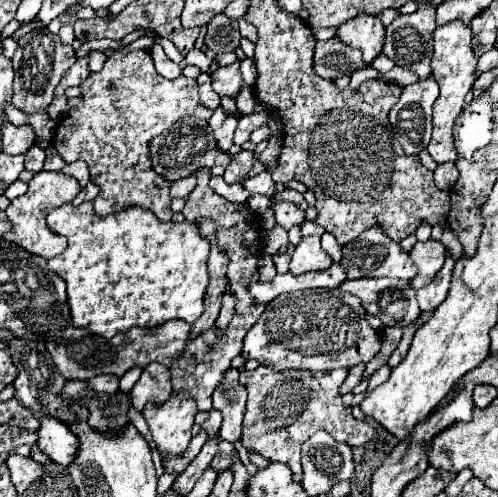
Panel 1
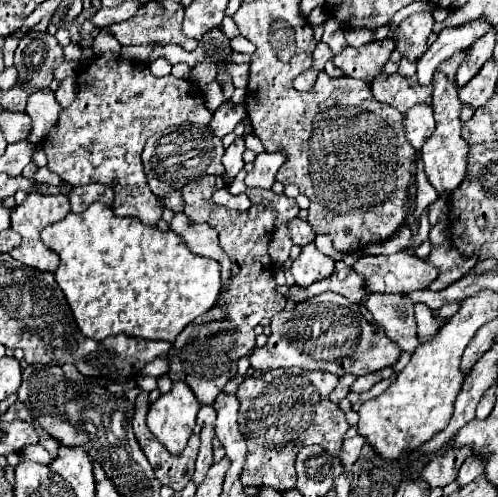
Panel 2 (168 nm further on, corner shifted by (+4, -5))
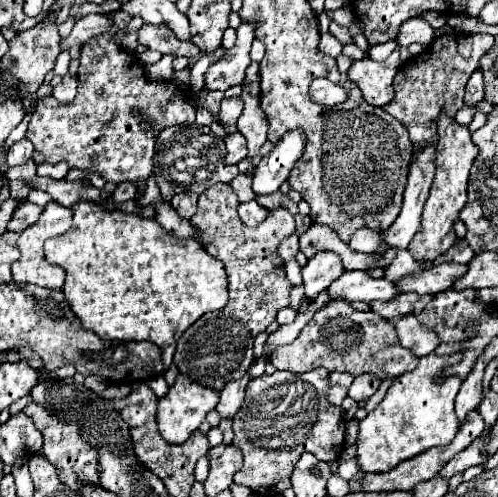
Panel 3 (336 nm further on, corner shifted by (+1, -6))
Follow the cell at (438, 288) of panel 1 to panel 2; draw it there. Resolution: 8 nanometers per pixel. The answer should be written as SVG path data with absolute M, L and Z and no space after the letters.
M416 304L416 322L418 322L418 338L422 342L434 338L434 334L438 334L438 330L446 324L447 319L434 316L434 312L428 306Z

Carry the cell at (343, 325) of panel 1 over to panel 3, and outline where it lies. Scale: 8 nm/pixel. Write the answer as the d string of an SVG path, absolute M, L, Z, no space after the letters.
M341 299L317 309L313 319L301 329L293 343L281 345L271 353L271 363L279 371L307 373L317 367L325 367L327 371L347 371L351 375L373 373L379 379L399 377L407 371L413 371L417 361L419 359L409 349L401 347L397 333L387 319L373 311L357 311Z

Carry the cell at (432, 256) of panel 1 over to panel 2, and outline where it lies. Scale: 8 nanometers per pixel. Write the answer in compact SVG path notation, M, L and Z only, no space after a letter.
M444 242L442 246L432 248L428 262L440 270L440 276L436 278L436 282L432 282L430 290L444 290L446 286L464 278L478 264L478 256L466 258L466 256L458 254L458 250L452 246L452 242Z

